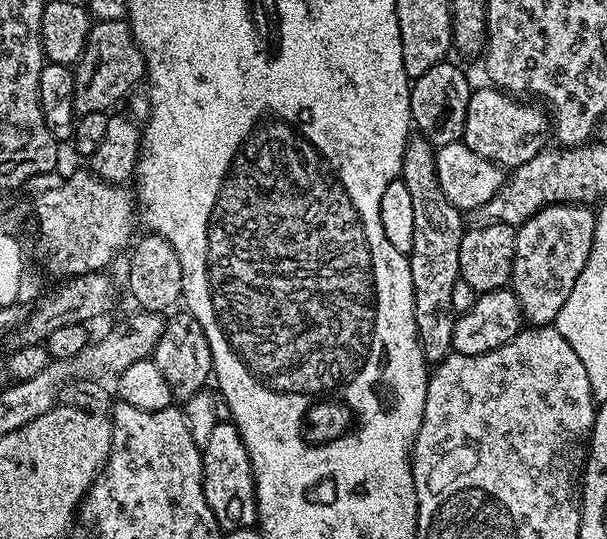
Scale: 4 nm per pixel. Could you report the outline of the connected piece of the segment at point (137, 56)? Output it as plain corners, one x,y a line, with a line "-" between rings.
127,20
96,21
85,40
83,55
75,63
75,96
76,115
89,112
107,112
124,101
132,90
144,81
147,65
139,43
135,41
131,31
131,23

